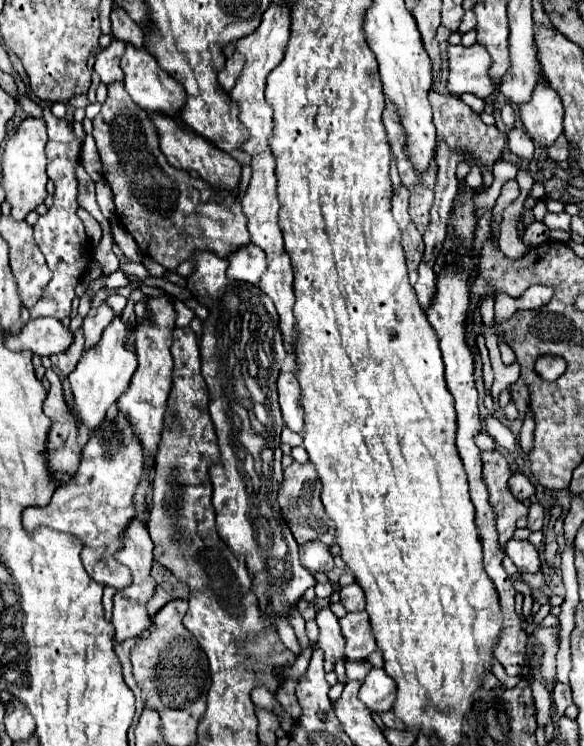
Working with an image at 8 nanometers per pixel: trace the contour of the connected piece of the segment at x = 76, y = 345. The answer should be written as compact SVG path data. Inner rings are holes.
M78 327L74 333L72 347L60 355L52 355L50 361L58 371L62 371L64 375L70 375L70 371L74 371L74 367L82 355L82 349L84 349L84 331L82 331L82 327Z

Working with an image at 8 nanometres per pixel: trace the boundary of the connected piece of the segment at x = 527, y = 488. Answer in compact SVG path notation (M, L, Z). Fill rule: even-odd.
M514 473L514 475L510 477L510 481L508 481L508 487L510 487L510 493L512 493L516 499L530 499L530 497L536 493L534 485L530 483L530 479L524 477L522 473Z

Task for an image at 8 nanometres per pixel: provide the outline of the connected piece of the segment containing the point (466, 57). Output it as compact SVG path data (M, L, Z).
M474 43L470 47L448 45L448 59L450 59L450 77L448 77L450 93L456 95L472 93L480 99L486 99L488 95L500 89L500 81L492 81L490 77L492 57L488 55L484 45L480 43Z

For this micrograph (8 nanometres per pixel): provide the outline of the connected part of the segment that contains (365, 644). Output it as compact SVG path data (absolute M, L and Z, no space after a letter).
M366 611L348 613L340 619L340 627L346 639L346 661L360 661L376 651L376 639L372 635L370 617Z

